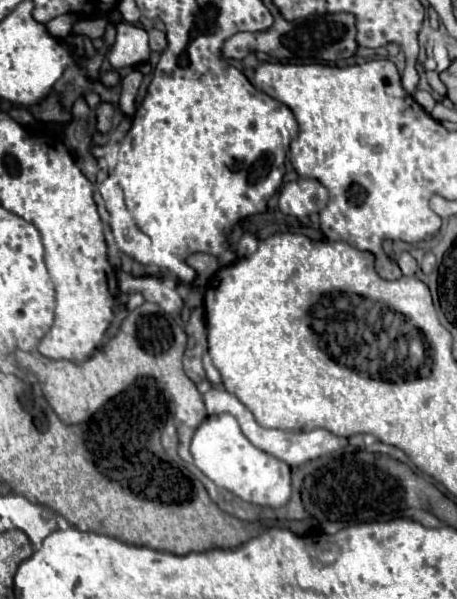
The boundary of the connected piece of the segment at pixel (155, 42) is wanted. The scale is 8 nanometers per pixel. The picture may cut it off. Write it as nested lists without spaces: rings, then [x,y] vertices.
[[[149,30],[149,46],[151,46],[153,52],[163,52],[167,48],[165,32],[161,32],[161,30]]]

